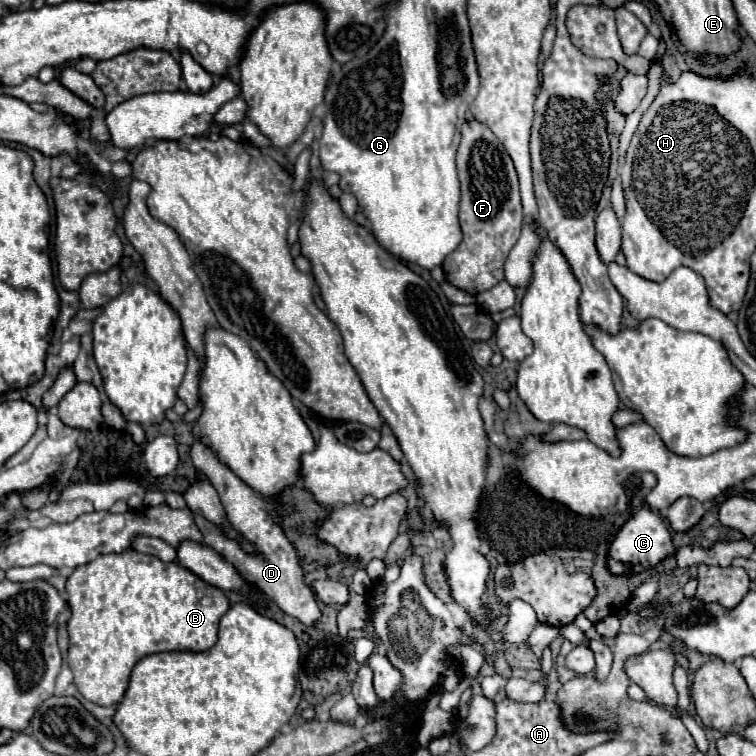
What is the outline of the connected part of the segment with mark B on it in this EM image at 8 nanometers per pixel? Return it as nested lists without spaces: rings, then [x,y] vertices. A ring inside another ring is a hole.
[[[126,550],[124,554],[102,554],[96,560],[78,566],[66,582],[66,592],[72,610],[72,618],[68,620],[68,664],[80,694],[100,706],[114,706],[124,698],[130,672],[144,656],[170,650],[202,652],[212,648],[218,640],[220,618],[230,608],[224,590],[204,582],[176,562],[160,562],[160,558],[136,550]]]

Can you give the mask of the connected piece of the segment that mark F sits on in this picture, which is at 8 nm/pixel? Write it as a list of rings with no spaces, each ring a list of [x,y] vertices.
[[[476,118],[462,124],[462,142],[456,154],[456,166],[462,184],[460,226],[464,238],[456,252],[446,256],[442,268],[452,286],[468,294],[478,294],[504,280],[504,262],[520,238],[524,214],[518,176],[504,144]]]

